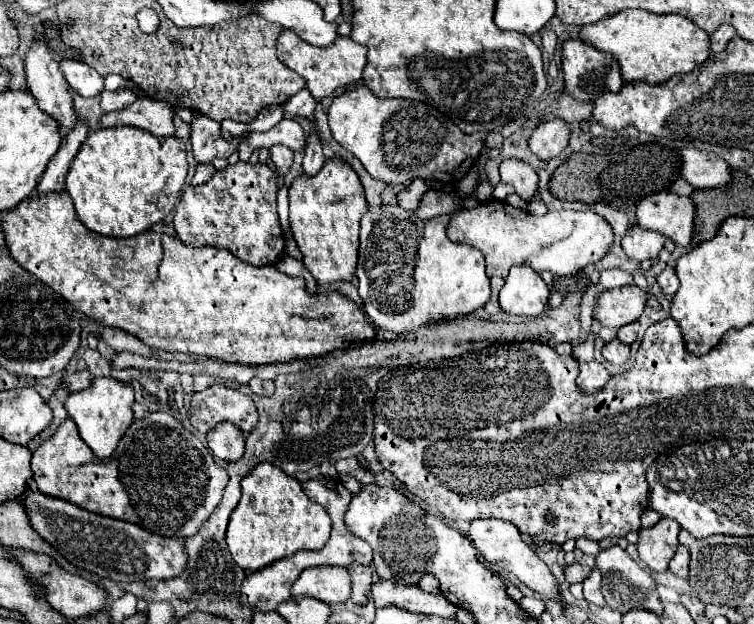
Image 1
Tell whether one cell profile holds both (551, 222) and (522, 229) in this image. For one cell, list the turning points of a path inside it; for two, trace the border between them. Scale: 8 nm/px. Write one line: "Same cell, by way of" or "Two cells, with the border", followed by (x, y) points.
Same cell, by way of (543, 226)

